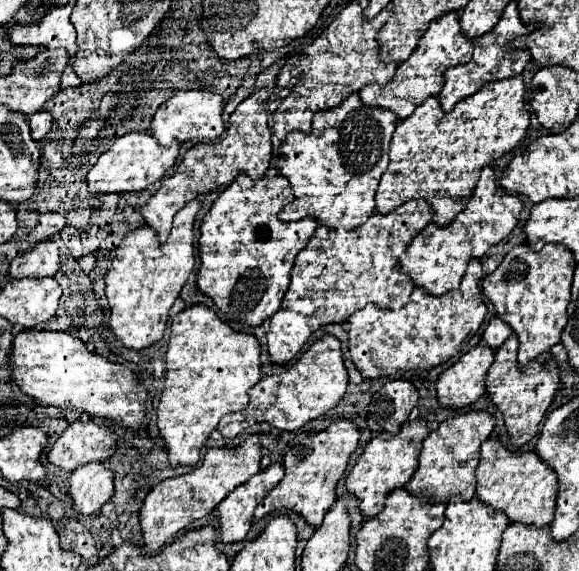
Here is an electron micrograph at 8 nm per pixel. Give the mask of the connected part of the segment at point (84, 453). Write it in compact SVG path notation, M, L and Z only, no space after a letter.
M80 419L68 425L62 437L52 445L48 461L62 471L72 473L86 463L104 463L116 451L116 433L110 427L96 425L92 419Z

